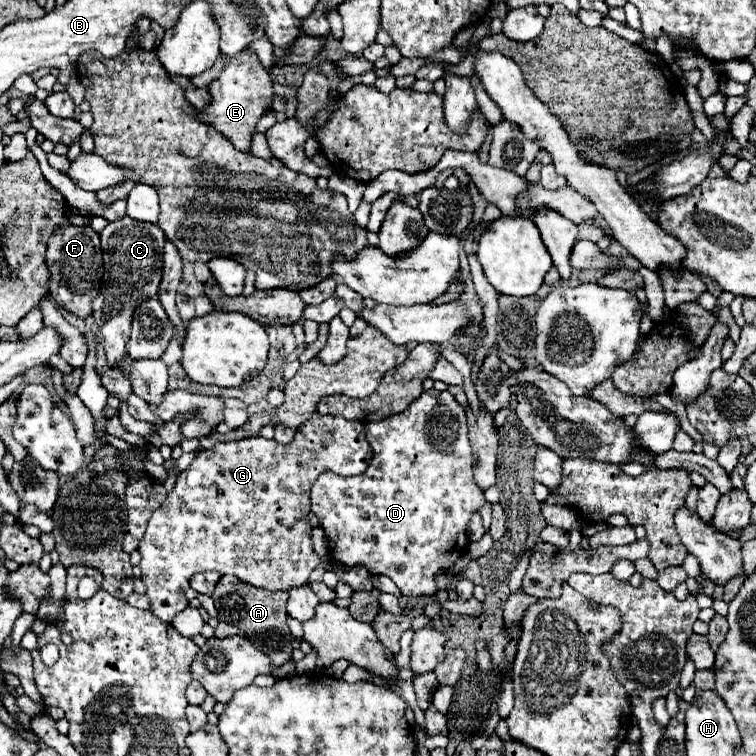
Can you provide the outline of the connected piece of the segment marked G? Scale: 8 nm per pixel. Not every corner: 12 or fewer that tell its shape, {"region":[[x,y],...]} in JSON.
{"region":[[362,422],[200,450],[152,514],[142,582],[162,622],[196,572],[304,586],[312,484],[356,476]]}

